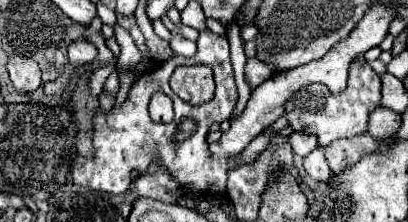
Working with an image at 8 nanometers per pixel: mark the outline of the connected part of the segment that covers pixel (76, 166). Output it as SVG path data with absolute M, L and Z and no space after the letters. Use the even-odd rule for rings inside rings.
M202 30L198 40L198 50L196 56L190 58L192 64L206 64L214 72L214 82L216 82L216 92L210 102L192 106L170 90L168 78L174 72L176 66L184 66L186 58L184 56L172 56L166 62L160 62L158 68L142 74L130 88L130 94L126 102L120 106L114 106L110 112L102 112L100 108L92 116L94 124L94 134L92 134L92 144L94 144L94 154L92 158L74 156L74 164L70 166L70 176L72 182L78 186L90 186L92 190L98 192L108 192L108 194L124 194L130 188L130 172L140 170L146 172L150 162L154 158L160 160L168 168L168 172L182 184L182 186L196 186L202 194L224 194L226 192L226 174L228 174L228 162L232 158L224 160L214 160L210 158L208 144L206 144L206 134L208 128L214 122L224 122L232 116L234 104L238 100L238 90L234 82L234 72L230 64L230 50L228 50L228 40L226 36L218 36L210 30ZM154 92L164 92L174 100L174 120L168 124L158 124L150 118L148 114L148 102Z

